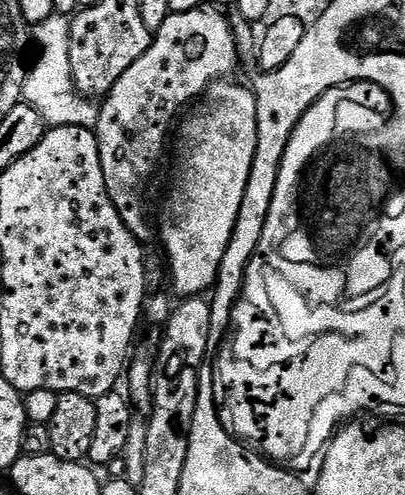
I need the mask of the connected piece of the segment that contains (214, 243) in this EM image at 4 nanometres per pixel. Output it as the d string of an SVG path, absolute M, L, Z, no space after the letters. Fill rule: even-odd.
M222 79L214 81L208 89L205 90L203 96L196 102L193 114L189 118L186 116L180 122L181 125L181 157L185 160L185 173L189 176L189 181L185 181L181 185L181 197L177 197L173 201L173 206L165 213L165 222L162 223L161 229L159 225L159 241L161 237L161 245L165 248L165 257L169 260L169 269L173 272L173 289L177 293L181 293L182 298L195 297L205 295L216 286L219 278L219 267L226 264L229 252L227 251L227 243L231 243L231 231L235 231L235 223L239 219L239 207L243 207L243 191L247 191L247 179L251 179L251 162L255 159L255 147L257 146L257 95L256 92L244 84L236 85L233 79Z

